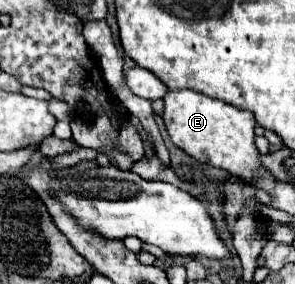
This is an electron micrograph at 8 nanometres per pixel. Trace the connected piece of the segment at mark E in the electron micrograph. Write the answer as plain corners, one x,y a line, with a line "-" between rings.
191,89
167,91
163,101
163,121
171,141
177,147
181,147
185,153
189,153
201,163
223,169
267,193
273,193
277,179
261,163
261,155
255,147
255,117
251,111
237,109
233,105
227,105

